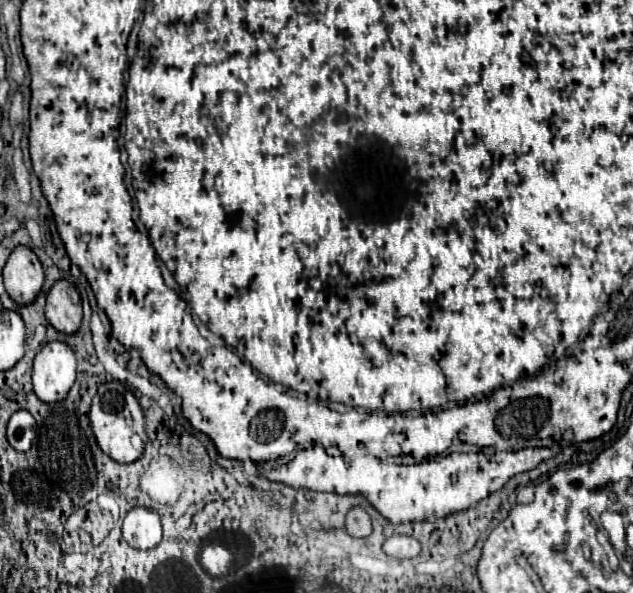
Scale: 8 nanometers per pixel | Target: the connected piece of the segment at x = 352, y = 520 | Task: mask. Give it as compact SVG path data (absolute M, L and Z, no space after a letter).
M352 509L348 515L346 515L346 531L348 535L352 537L368 537L372 533L372 523L370 523L370 517L364 509Z

